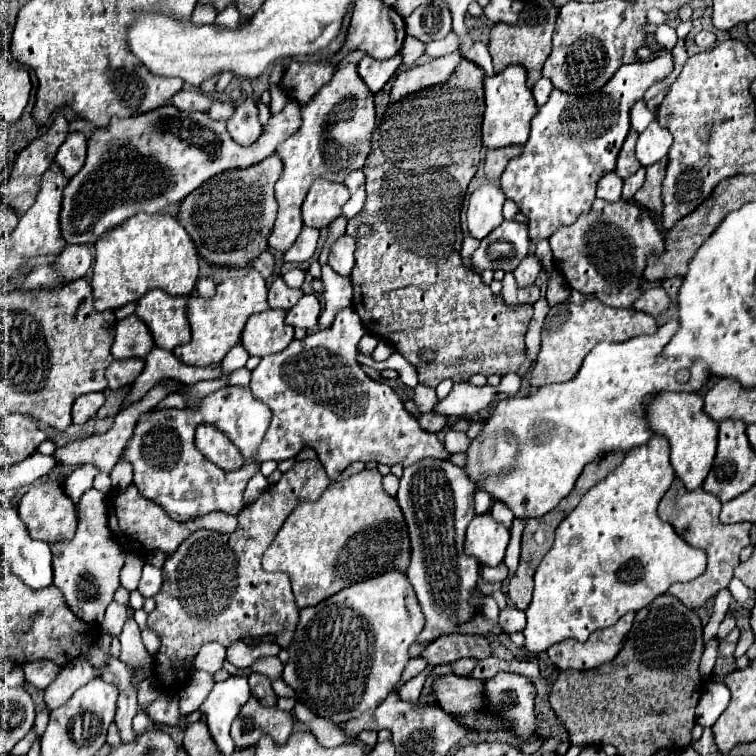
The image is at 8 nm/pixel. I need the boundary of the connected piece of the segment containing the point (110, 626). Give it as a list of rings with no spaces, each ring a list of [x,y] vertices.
[[[112,602],[108,608],[106,608],[106,616],[104,616],[104,622],[102,626],[106,628],[106,632],[110,636],[118,636],[122,632],[122,626],[128,618],[128,610],[124,606],[120,606],[118,602]]]

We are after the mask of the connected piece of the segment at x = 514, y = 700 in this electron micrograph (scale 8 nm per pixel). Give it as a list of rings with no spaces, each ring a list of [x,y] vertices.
[[[500,672],[498,676],[486,680],[486,700],[488,708],[514,722],[514,734],[516,736],[532,736],[536,728],[536,716],[534,716],[534,698],[536,698],[536,686],[518,674]]]

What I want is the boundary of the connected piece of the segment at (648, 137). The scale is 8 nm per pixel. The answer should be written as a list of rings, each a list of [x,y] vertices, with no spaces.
[[[654,120],[638,138],[636,158],[644,168],[648,168],[648,166],[660,162],[668,154],[670,146],[672,146],[672,134],[664,128],[660,128],[658,122]]]

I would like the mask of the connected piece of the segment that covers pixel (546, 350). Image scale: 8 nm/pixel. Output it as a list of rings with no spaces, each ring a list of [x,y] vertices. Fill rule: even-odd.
[[[588,298],[584,304],[556,304],[550,308],[542,326],[542,348],[532,366],[530,384],[540,388],[544,384],[568,382],[576,376],[584,356],[588,356],[598,342],[624,342],[640,334],[652,334],[656,328],[656,318],[650,314],[634,308],[610,308],[596,298]]]

